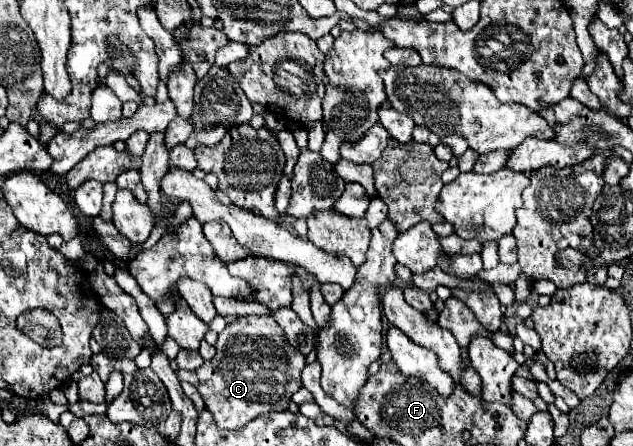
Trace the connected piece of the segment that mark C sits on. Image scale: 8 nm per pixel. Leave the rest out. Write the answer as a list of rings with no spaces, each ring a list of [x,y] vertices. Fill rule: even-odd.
[[[271,315],[239,317],[235,323],[227,325],[223,333],[219,333],[215,349],[215,357],[197,369],[197,377],[201,381],[197,391],[213,413],[219,429],[241,429],[261,413],[287,409],[291,395],[301,387],[301,369],[305,367],[305,357],[285,341],[281,327],[277,321],[273,321]]]

